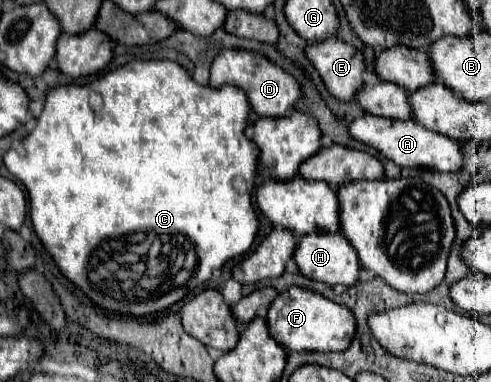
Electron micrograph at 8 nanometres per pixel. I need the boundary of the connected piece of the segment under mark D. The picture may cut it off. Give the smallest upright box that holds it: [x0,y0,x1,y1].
[209,49,301,117]

